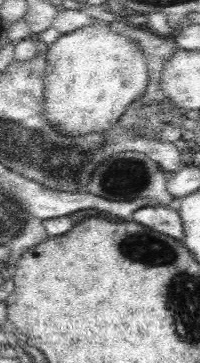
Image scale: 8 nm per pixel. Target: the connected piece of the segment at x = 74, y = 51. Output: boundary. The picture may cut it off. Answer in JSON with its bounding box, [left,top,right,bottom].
[42,20,148,138]

